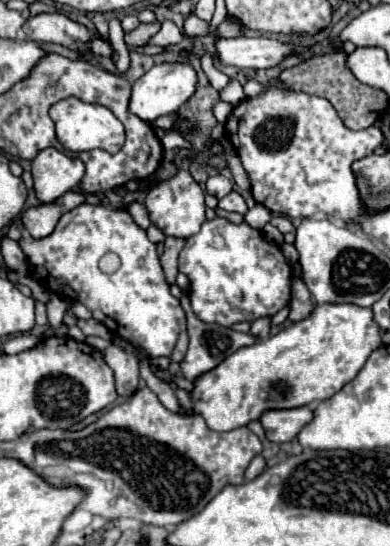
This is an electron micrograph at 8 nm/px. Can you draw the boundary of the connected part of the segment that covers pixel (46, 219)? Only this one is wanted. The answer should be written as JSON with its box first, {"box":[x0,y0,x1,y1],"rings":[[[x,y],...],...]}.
{"box":[22,192,84,240],"rings":[[[66,192],[62,198],[58,198],[52,204],[42,204],[38,208],[28,208],[22,214],[24,228],[30,232],[30,236],[34,240],[40,240],[42,236],[50,236],[50,232],[54,232],[54,228],[60,220],[60,216],[66,214],[68,210],[76,208],[82,202],[84,202],[82,192]]]}

